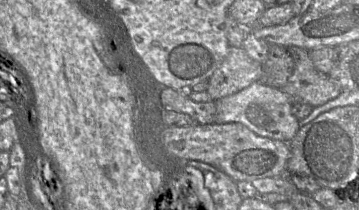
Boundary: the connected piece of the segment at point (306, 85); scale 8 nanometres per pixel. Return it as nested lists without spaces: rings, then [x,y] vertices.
[[[300,47],[287,49],[294,60],[294,71],[282,90],[293,104],[305,103],[314,108],[339,96],[340,86],[315,68],[310,51]]]

